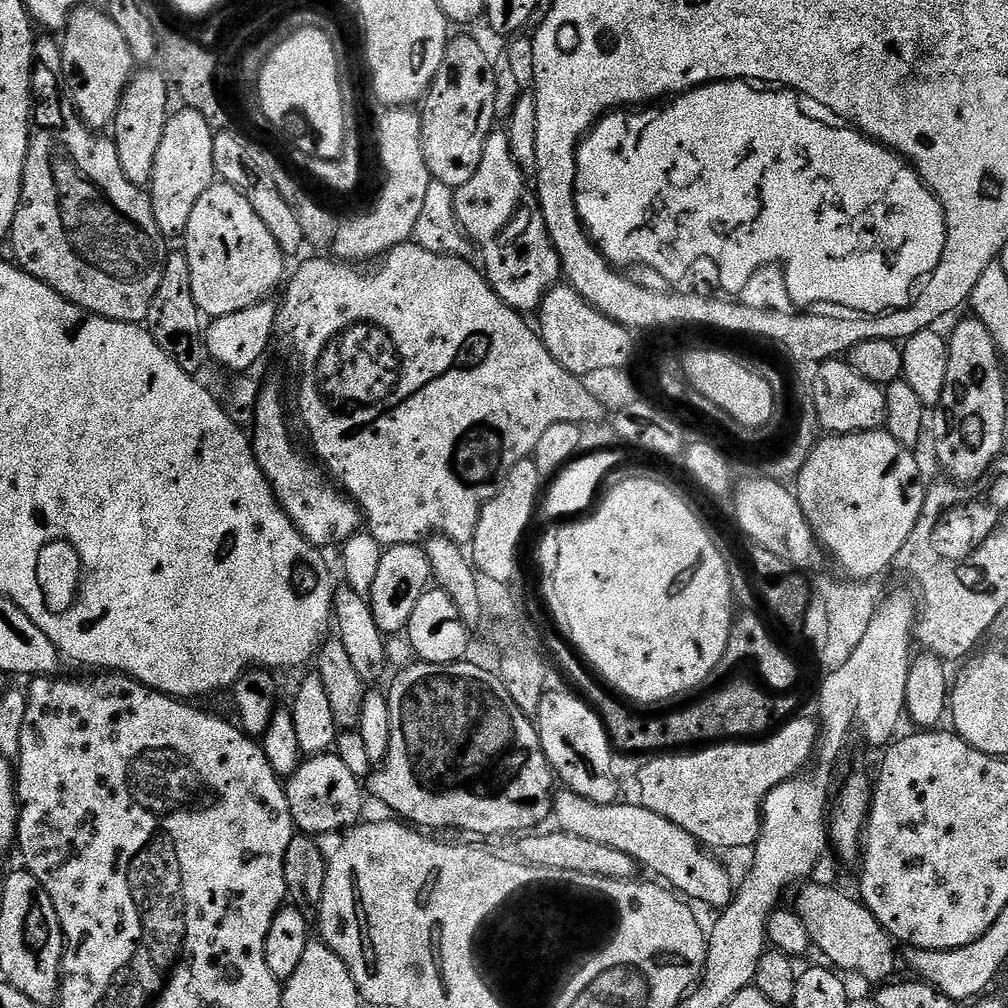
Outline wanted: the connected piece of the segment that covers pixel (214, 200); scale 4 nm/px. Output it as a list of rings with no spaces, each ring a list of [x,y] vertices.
[[[211,184],[206,194],[198,198],[182,243],[182,250],[190,262],[194,302],[205,317],[215,318],[246,310],[246,306],[269,299],[273,295],[271,292],[276,287],[279,289],[285,279],[286,257],[278,242],[274,242],[274,234],[270,234],[262,218],[254,214],[254,206],[250,206],[250,202],[229,184]]]

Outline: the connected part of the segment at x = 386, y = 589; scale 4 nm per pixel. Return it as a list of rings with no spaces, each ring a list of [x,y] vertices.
[[[394,544],[383,553],[373,582],[370,603],[377,626],[384,634],[400,634],[418,607],[418,598],[427,592],[434,577],[427,551],[419,544]]]

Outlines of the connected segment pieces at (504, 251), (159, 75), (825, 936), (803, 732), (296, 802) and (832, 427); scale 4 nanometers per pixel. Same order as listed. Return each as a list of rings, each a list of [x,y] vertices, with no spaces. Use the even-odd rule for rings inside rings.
[[[494,130],[488,135],[476,174],[478,182],[471,180],[455,189],[458,225],[478,249],[478,256],[480,252],[482,271],[498,298],[518,313],[535,313],[544,296],[561,283],[560,255],[542,218],[535,191],[524,185],[526,173],[514,158],[507,131]]]
[[[152,70],[137,71],[129,80],[114,121],[114,129],[116,128],[114,139],[118,150],[118,162],[122,162],[122,174],[126,174],[130,182],[141,186],[148,186],[152,183],[154,157],[158,154],[158,145],[162,143],[162,130],[166,130],[166,122],[170,115],[169,81],[163,71],[148,71]]]
[[[808,882],[795,893],[796,904],[794,910],[806,922],[806,930],[810,934],[813,945],[825,956],[827,963],[833,969],[841,973],[849,974],[853,972],[856,976],[861,976],[864,980],[869,980],[872,986],[879,985],[881,982],[888,982],[893,979],[892,976],[892,955],[898,949],[897,941],[874,918],[874,914],[868,907],[861,902],[855,895],[847,896],[844,892],[839,892],[836,888],[827,888],[824,884],[812,884]]]
[[[793,717],[772,735],[761,740],[718,742],[697,749],[698,752],[694,754],[678,752],[660,754],[649,759],[652,761],[644,762],[637,771],[641,804],[686,830],[707,849],[718,851],[755,847],[760,837],[764,800],[770,790],[805,771],[813,761],[819,745],[819,723],[813,717],[798,717]]]
[[[335,754],[307,757],[286,780],[293,825],[301,833],[316,838],[327,832],[343,833],[351,829],[361,819],[360,811],[364,808],[364,792],[360,788],[363,788],[361,781],[350,774],[350,769],[344,765],[342,758]]]
[[[833,358],[823,361],[815,369],[814,401],[823,431],[828,434],[847,434],[850,432],[874,432],[888,417],[884,388],[870,382],[849,366],[847,359]]]

